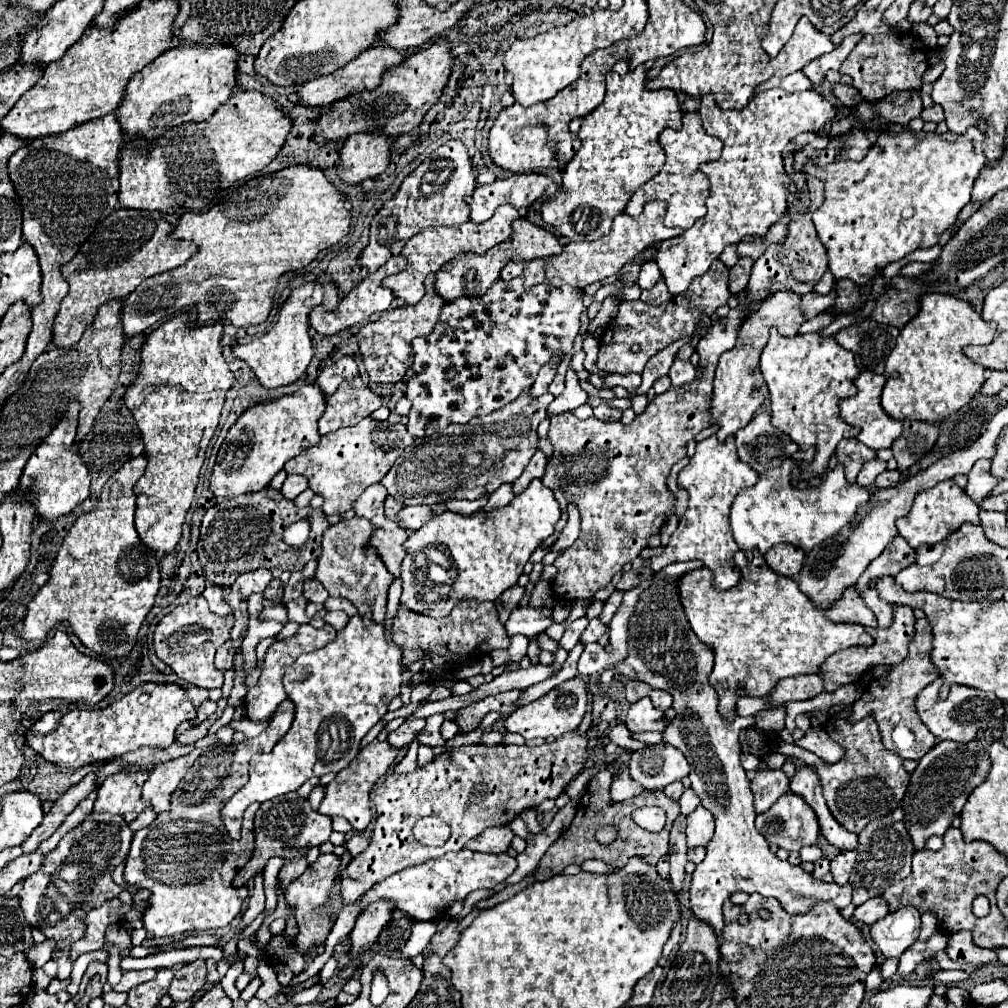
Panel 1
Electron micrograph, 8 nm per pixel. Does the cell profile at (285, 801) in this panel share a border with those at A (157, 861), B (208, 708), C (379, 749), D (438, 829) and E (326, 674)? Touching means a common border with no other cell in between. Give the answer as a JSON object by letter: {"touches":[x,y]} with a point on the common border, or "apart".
{"A":{"touches":[251,853]},"B":"apart","C":{"touches":[323,814]},"D":"apart","E":{"touches":[278,795]}}

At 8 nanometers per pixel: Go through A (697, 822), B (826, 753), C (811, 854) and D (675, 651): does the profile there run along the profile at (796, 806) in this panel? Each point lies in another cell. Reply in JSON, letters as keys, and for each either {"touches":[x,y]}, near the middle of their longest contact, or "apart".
{"A":"apart","B":"apart","C":{"touches":[807,845]},"D":{"touches":[759,831]}}

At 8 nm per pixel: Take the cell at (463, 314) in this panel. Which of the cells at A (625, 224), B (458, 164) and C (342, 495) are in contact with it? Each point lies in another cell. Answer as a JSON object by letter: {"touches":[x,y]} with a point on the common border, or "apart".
{"A":{"touches":[540,283]},"B":"apart","C":{"touches":[407,431]}}

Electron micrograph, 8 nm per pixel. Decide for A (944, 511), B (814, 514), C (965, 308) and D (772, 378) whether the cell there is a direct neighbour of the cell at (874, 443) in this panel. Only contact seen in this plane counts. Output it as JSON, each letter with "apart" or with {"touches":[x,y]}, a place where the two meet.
{"A":"apart","B":"apart","C":{"touches":[881,403]},"D":{"touches":[839,407]}}

